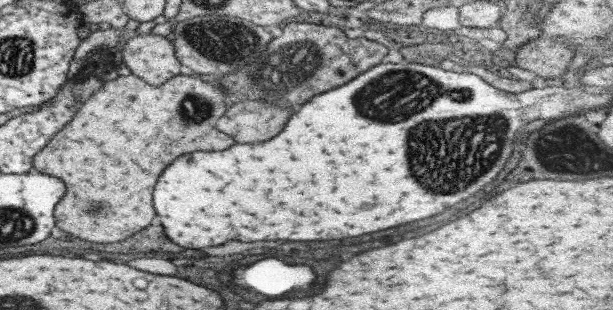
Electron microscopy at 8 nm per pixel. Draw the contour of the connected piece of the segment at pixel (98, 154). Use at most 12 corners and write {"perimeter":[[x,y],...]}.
{"perimeter":[[103,82],[32,160],[54,225],[114,243],[178,155],[222,151],[218,85]]}

